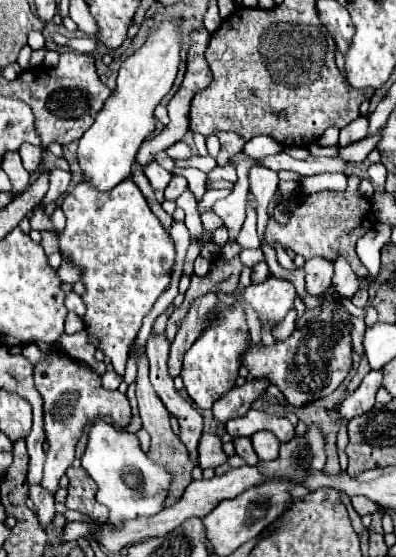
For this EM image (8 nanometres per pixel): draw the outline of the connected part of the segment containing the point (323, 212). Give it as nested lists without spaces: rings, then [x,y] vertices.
[[[353,175],[353,181],[349,181],[346,192],[332,192],[332,190],[322,190],[310,196],[298,196],[296,200],[296,210],[292,212],[290,220],[286,226],[280,226],[274,218],[268,220],[266,228],[266,240],[270,246],[274,242],[280,242],[284,248],[304,256],[306,260],[314,256],[324,256],[326,260],[334,262],[338,256],[346,258],[348,264],[352,266],[354,274],[358,278],[368,276],[366,266],[360,262],[356,254],[356,242],[370,232],[378,220],[372,212],[370,200],[366,200],[359,191],[360,179]]]

